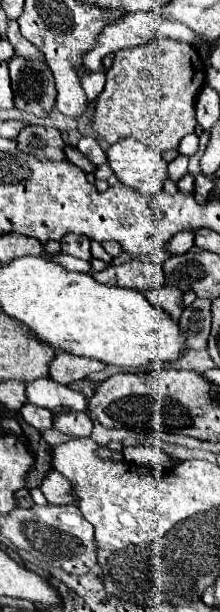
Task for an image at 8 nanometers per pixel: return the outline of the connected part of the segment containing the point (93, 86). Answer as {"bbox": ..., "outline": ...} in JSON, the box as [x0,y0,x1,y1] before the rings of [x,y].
{"bbox":[78,67,104,103],"outline":[[[78,67],[78,77],[82,83],[82,89],[86,91],[88,103],[94,103],[94,99],[104,89],[104,73],[94,73],[94,71],[88,71],[86,67]]]}

